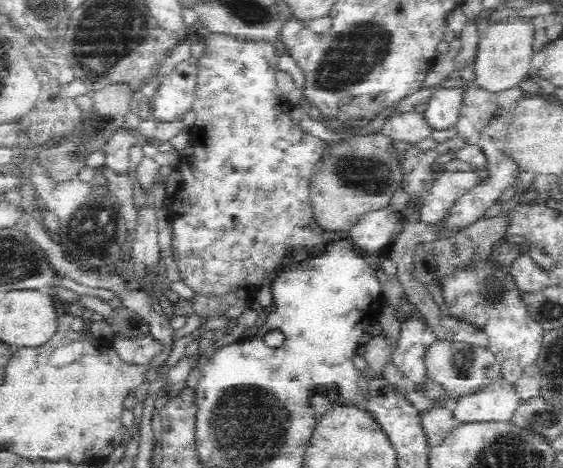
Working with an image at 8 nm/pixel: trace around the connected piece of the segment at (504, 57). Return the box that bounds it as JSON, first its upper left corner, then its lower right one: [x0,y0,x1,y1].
[473,17,533,93]

